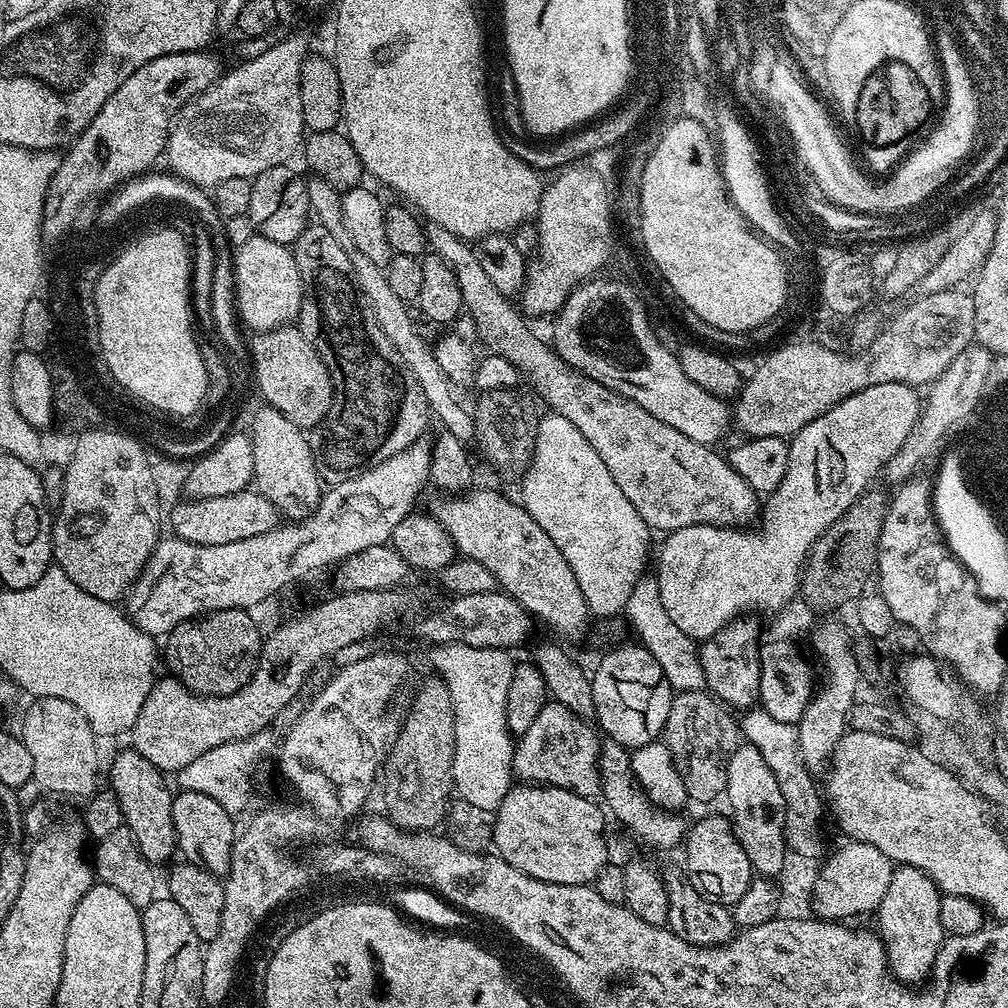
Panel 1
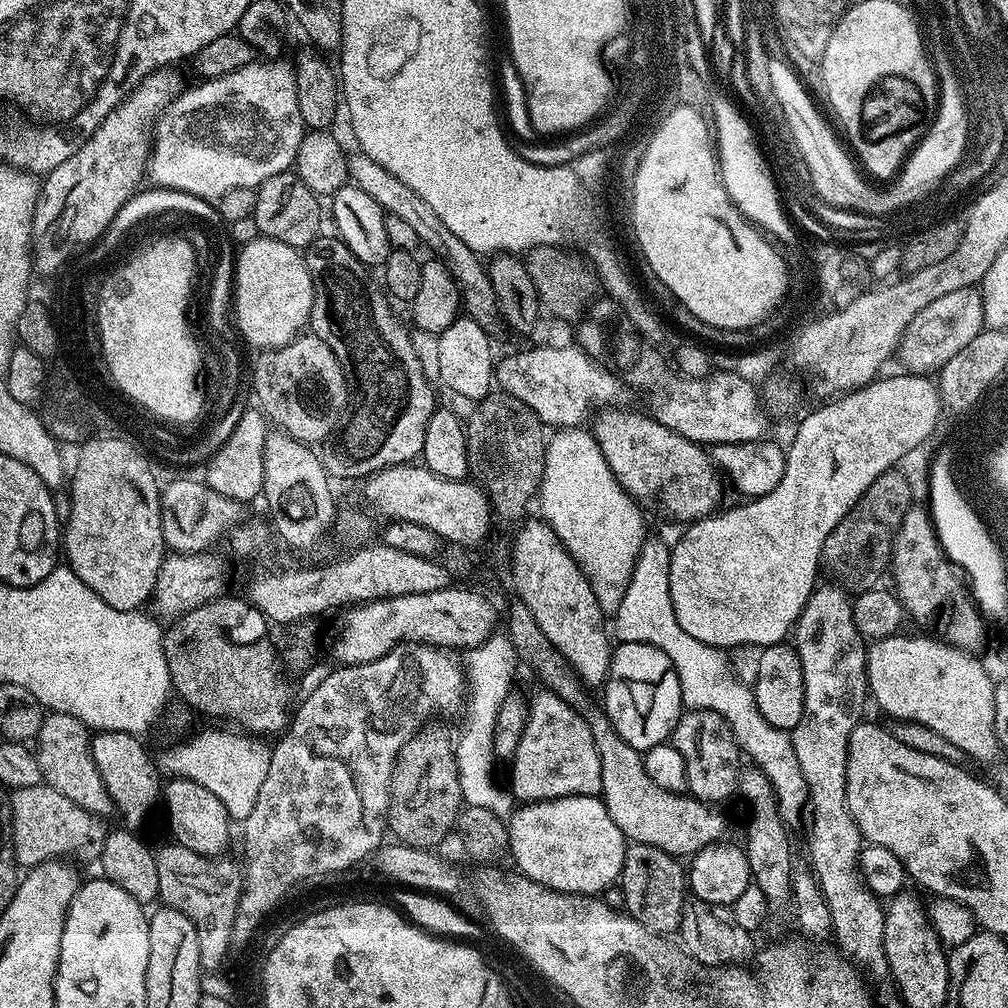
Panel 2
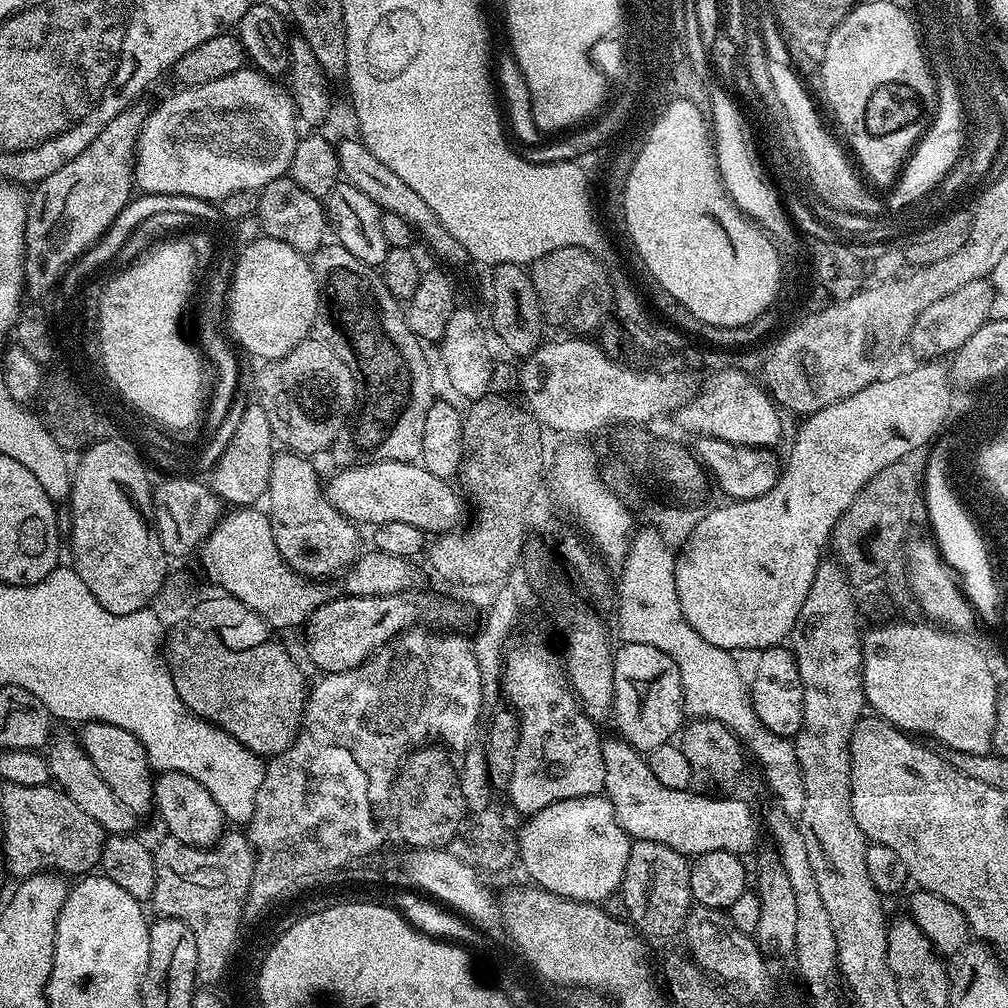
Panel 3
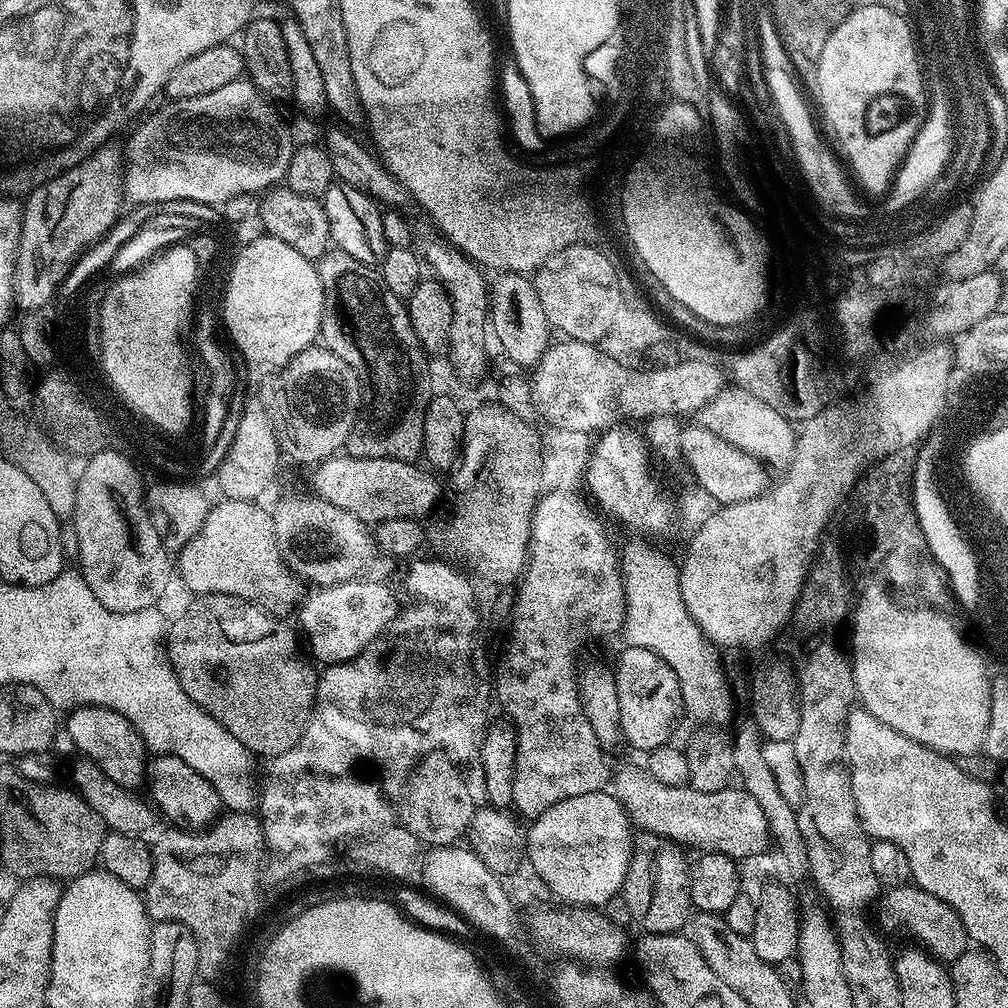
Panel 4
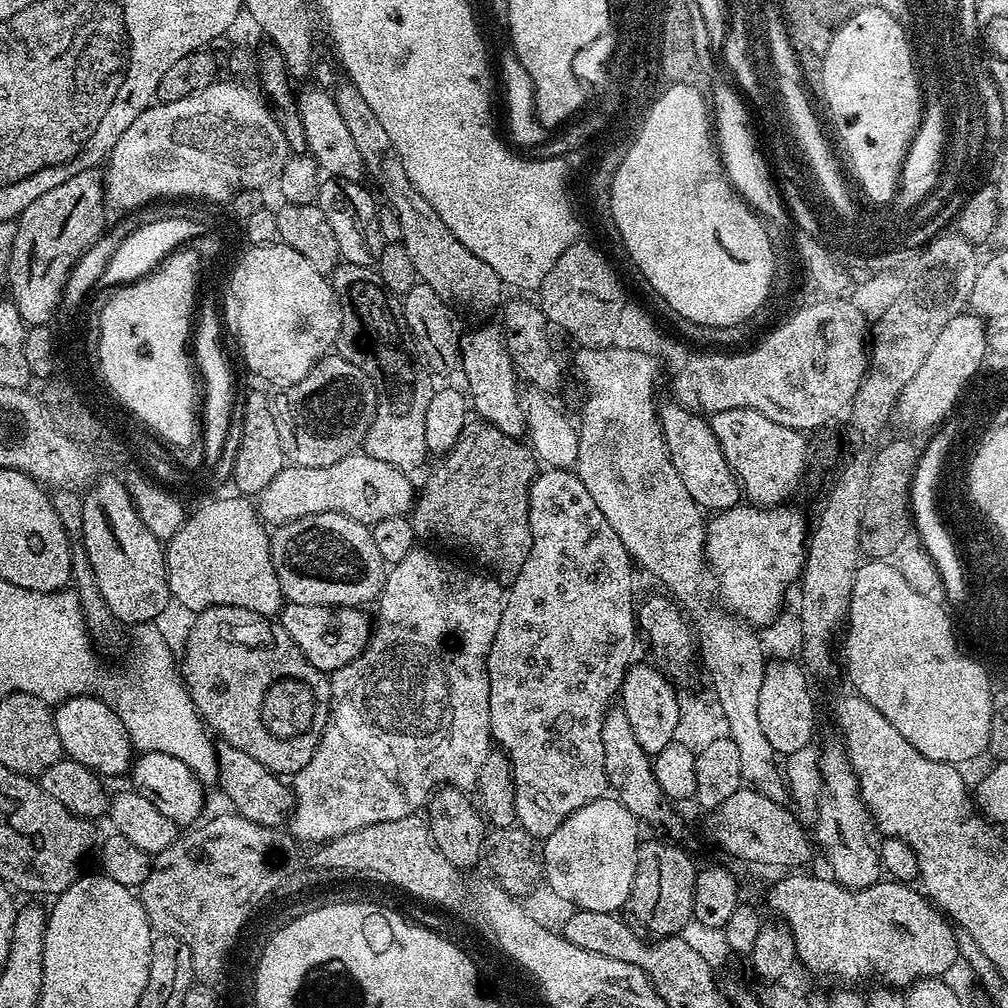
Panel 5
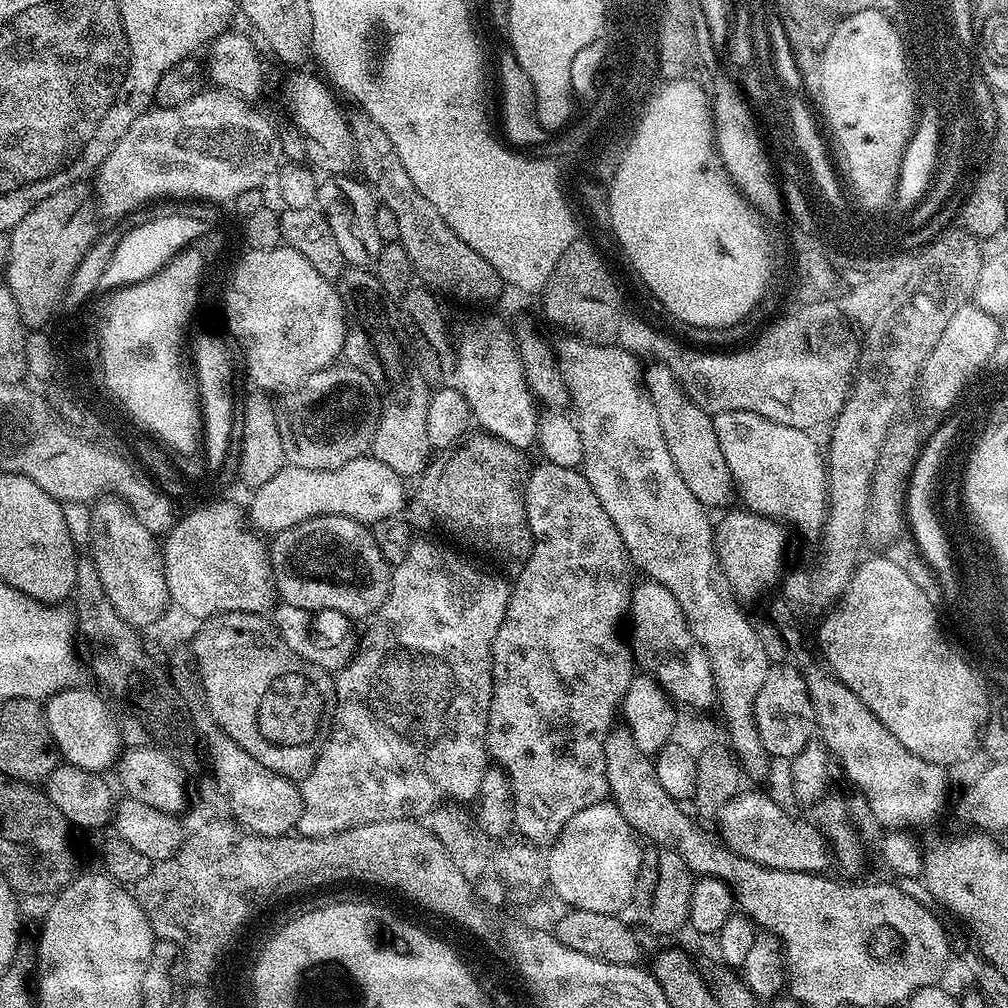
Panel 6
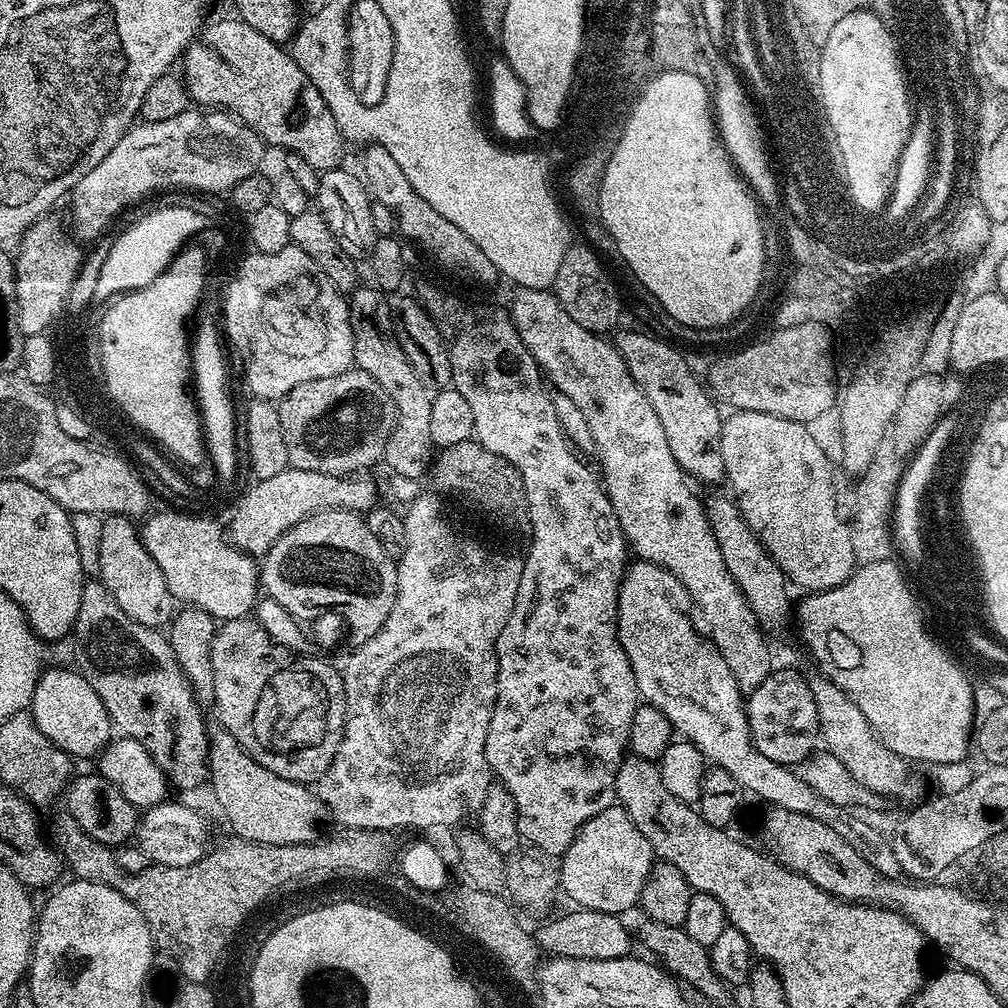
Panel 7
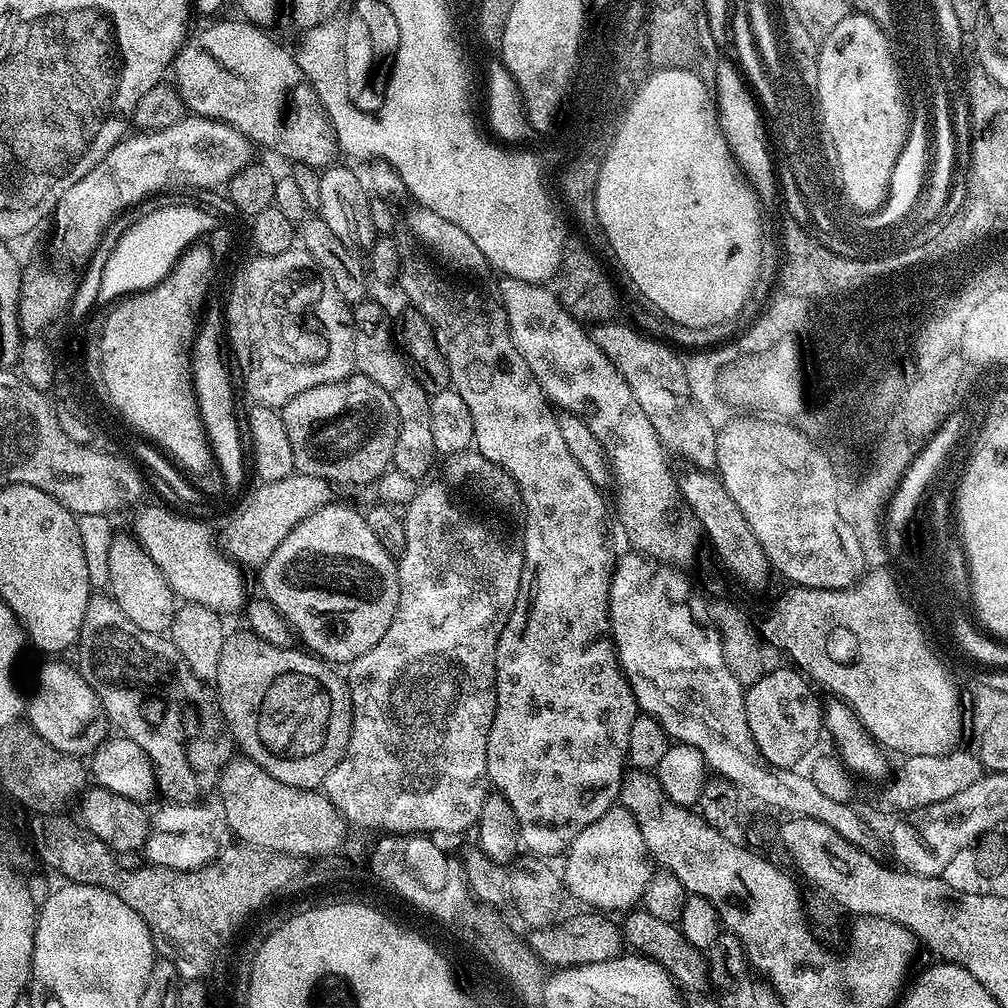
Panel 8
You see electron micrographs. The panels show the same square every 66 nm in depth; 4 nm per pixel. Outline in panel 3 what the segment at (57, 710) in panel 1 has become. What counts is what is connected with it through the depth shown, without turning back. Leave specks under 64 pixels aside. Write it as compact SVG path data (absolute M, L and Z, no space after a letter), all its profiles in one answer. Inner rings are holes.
M64 736L61 740L53 739L46 748L46 759L48 761L48 774L54 781L61 793L69 796L75 804L82 806L82 810L86 814L90 814L90 818L94 818L99 822L100 827L108 834L128 834L133 831L132 828L138 820L137 813L124 805L121 800L114 794L114 790L110 790L110 786L106 786L106 782L102 778L102 774L98 774L98 770L94 766L94 762L90 762L90 758L84 752L84 746L79 739Z

